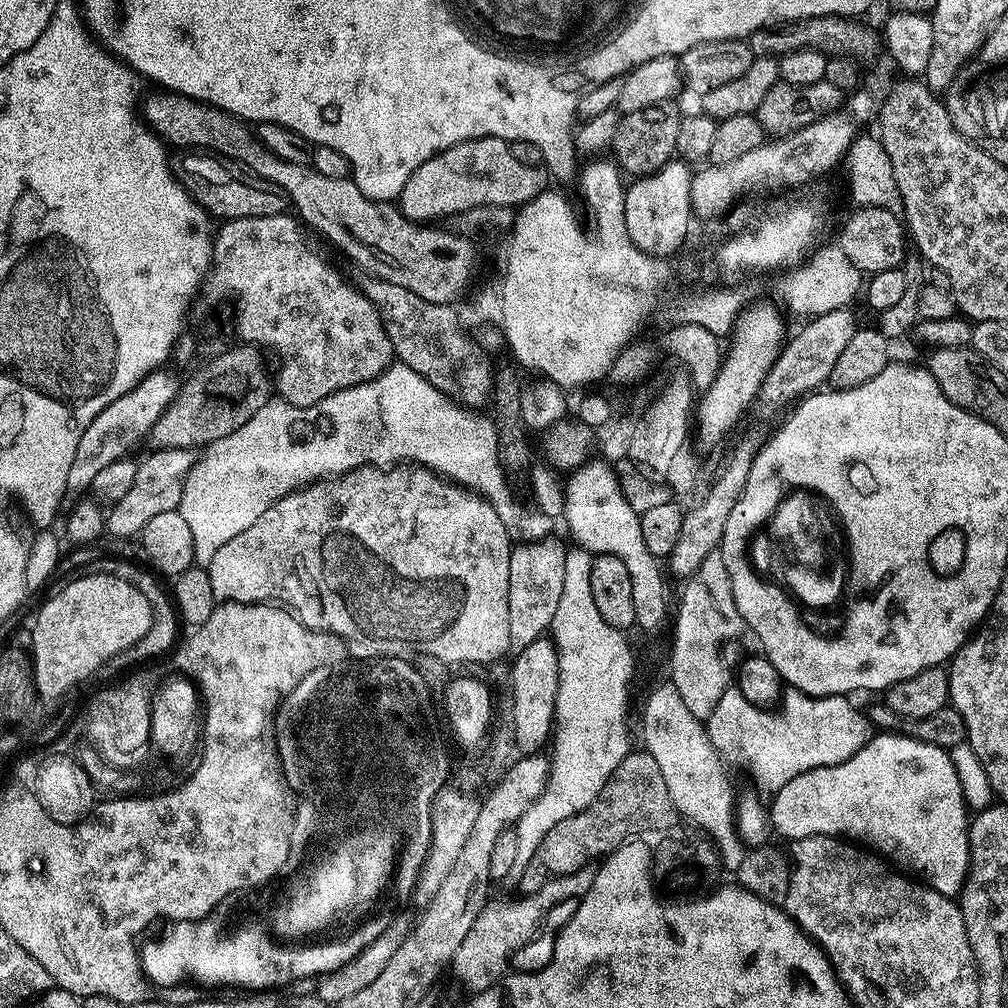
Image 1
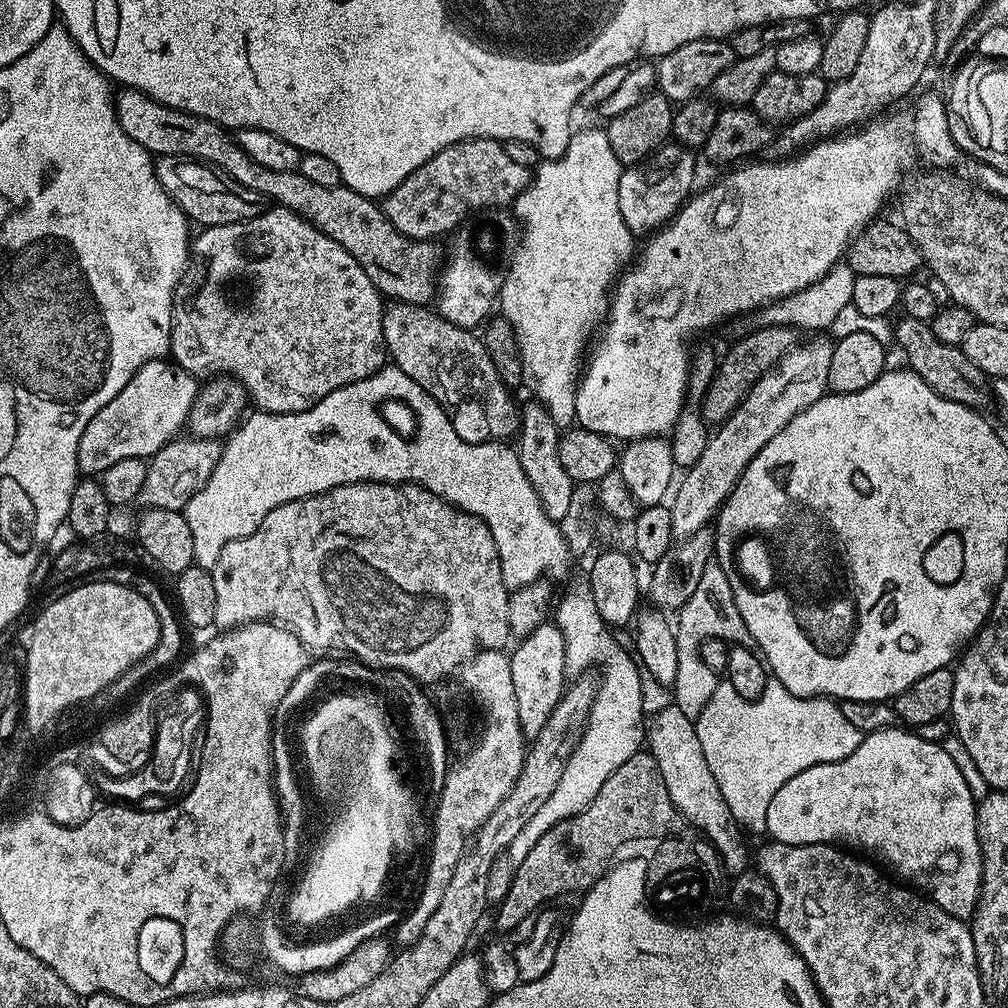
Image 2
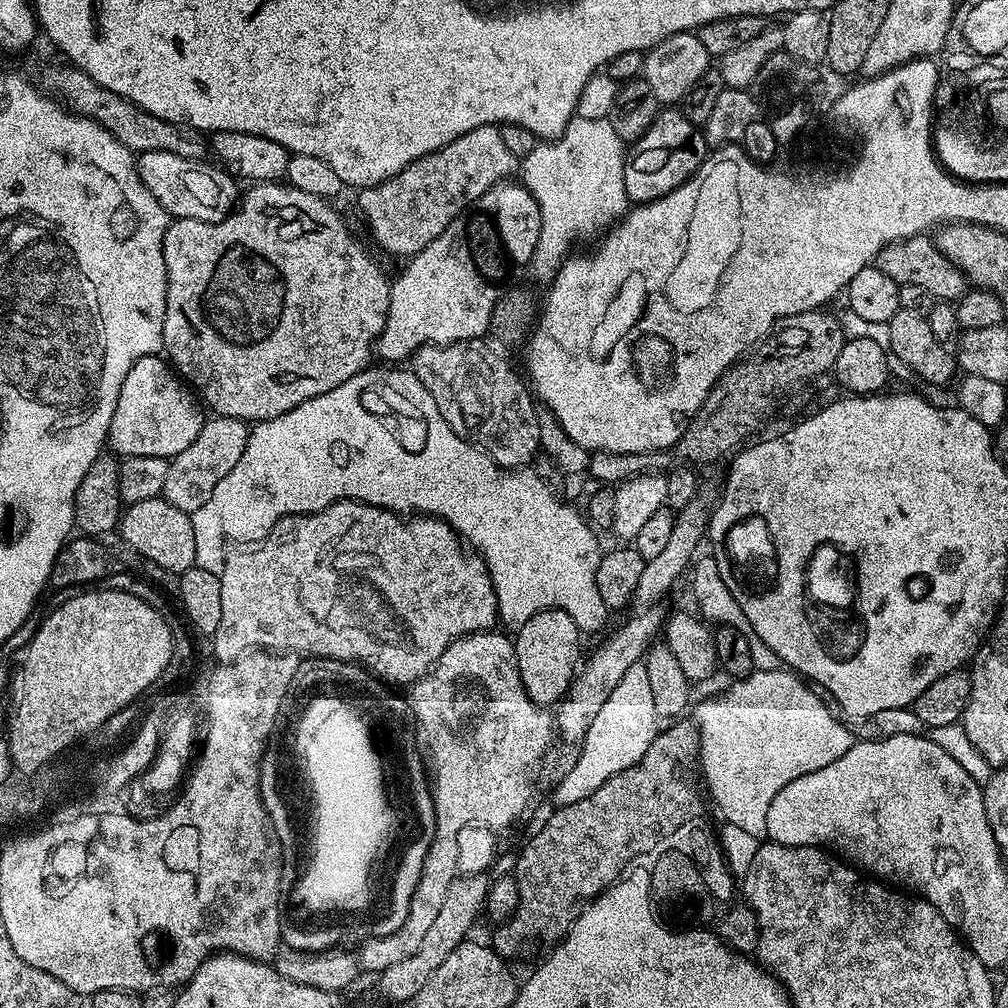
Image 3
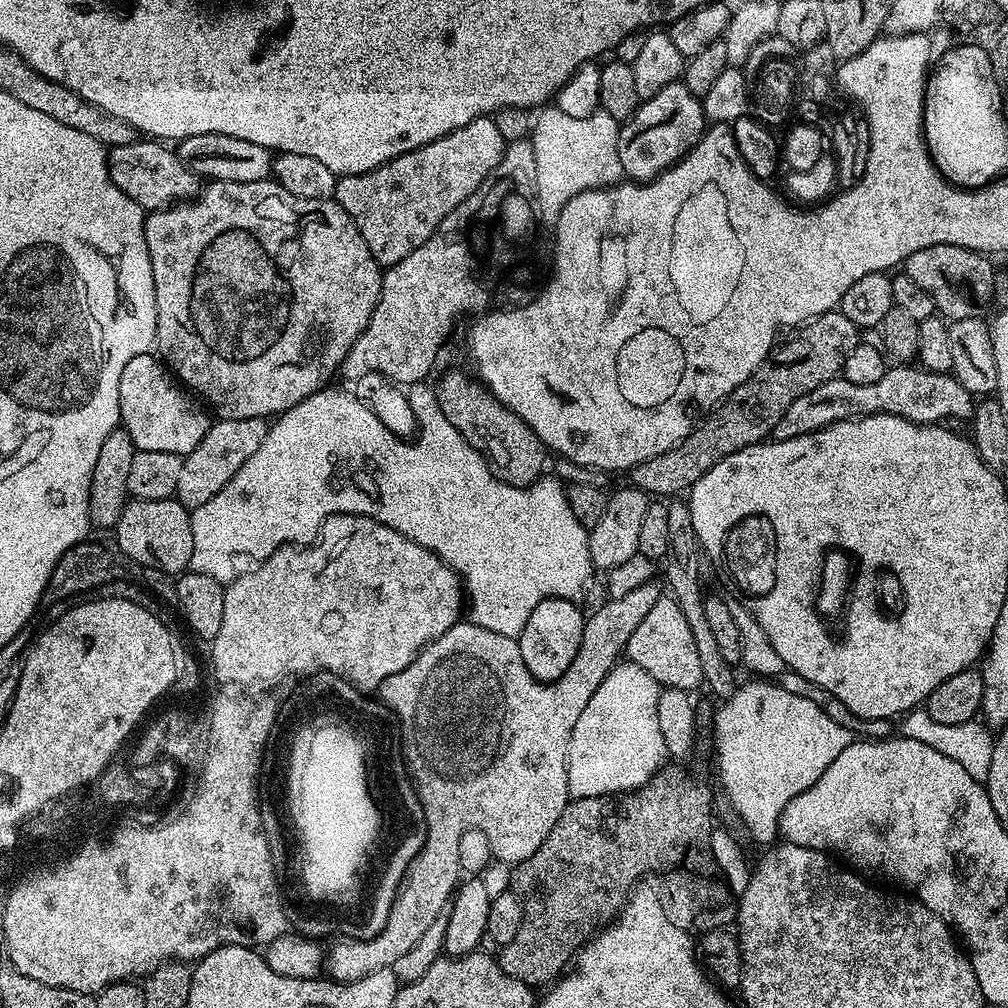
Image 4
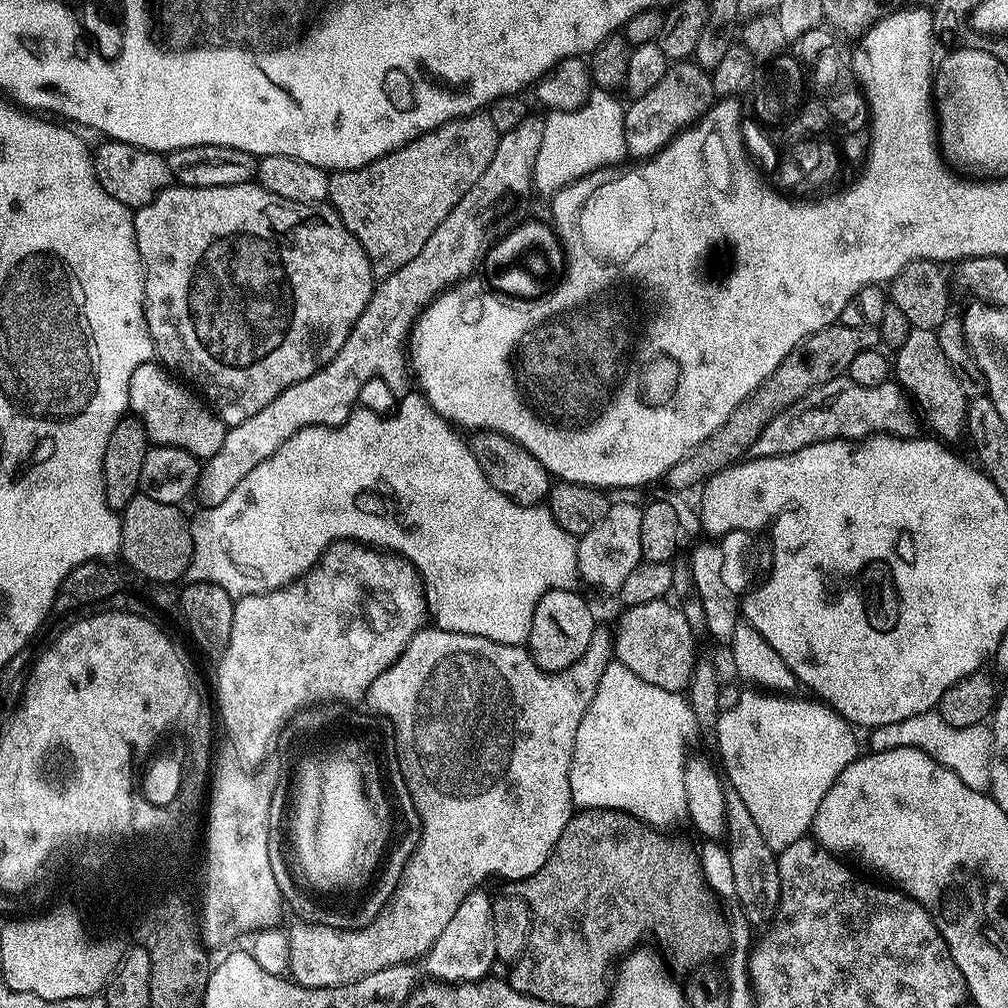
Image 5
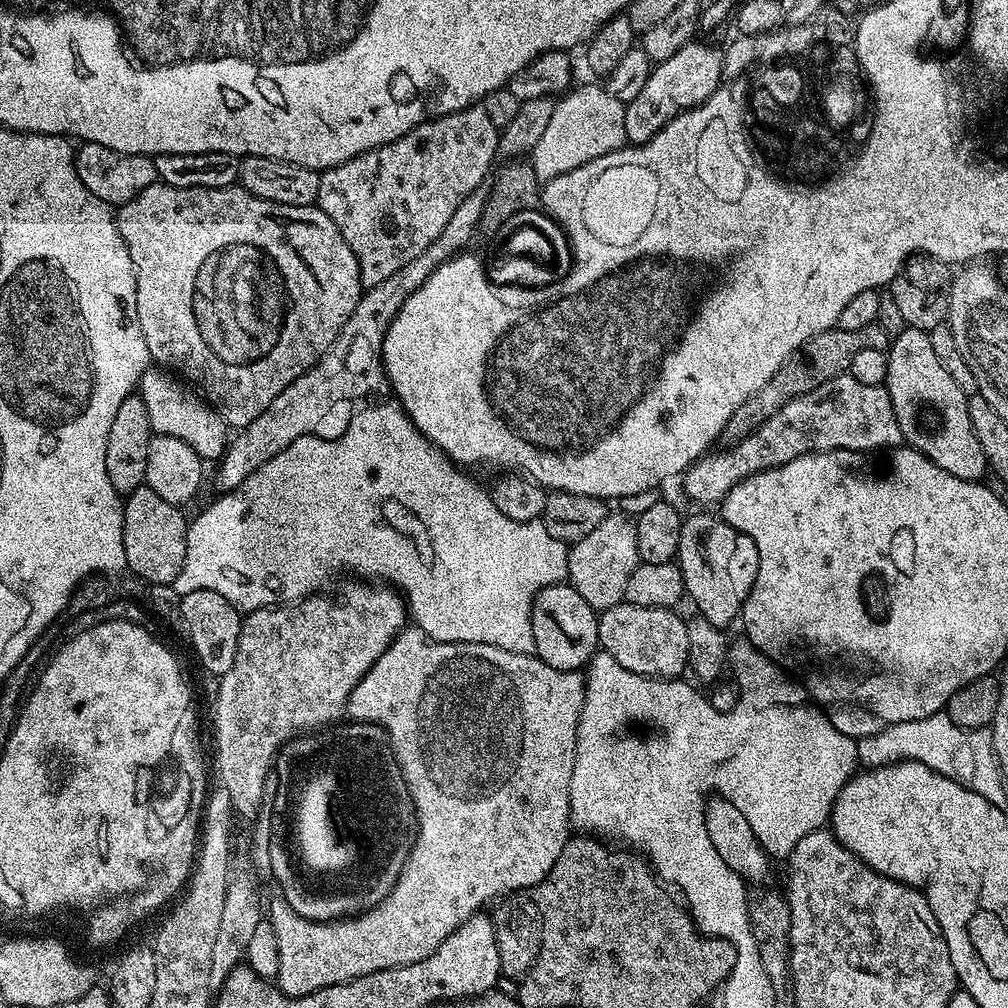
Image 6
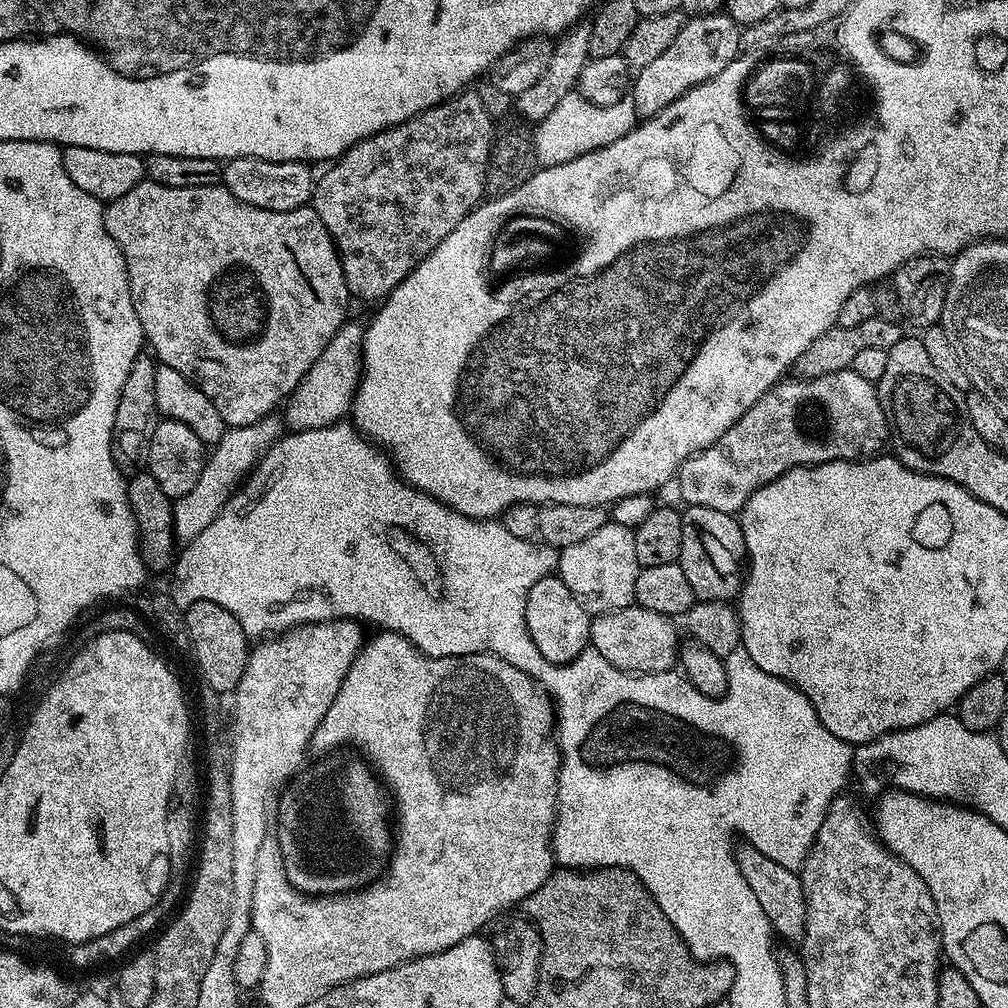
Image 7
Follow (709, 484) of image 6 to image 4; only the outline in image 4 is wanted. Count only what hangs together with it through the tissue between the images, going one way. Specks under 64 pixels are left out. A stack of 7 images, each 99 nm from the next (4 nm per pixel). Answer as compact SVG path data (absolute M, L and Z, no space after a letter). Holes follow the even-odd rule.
M919 366L892 367L882 374L882 378L878 378L878 382L870 382L867 386L837 378L818 386L818 390L810 390L810 394L802 394L802 398L798 398L798 402L790 402L790 410L778 418L778 426L774 426L772 436L777 440L798 438L843 420L859 420L861 416L873 416L879 412L901 416L915 424L971 421L977 401L955 376L947 372L929 372L927 368Z

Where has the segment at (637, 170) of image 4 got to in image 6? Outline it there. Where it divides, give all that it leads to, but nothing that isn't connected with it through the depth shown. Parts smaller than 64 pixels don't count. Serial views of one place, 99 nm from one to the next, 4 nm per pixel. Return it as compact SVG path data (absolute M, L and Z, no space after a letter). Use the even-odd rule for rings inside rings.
M700 43L682 46L678 54L659 61L653 67L650 78L646 78L646 86L642 86L638 98L624 106L629 145L645 144L678 114L697 108L702 102L706 102L706 98L710 98L710 94L714 94L714 90L720 88L725 79L723 51L712 44Z

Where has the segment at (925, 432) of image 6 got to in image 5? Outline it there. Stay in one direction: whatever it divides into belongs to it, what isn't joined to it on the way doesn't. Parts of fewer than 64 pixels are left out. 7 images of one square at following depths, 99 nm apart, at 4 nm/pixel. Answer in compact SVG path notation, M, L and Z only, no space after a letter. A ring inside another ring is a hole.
M912 328L906 334L906 342L894 352L894 376L900 386L921 400L928 410L928 424L941 441L953 442L966 428L969 397L965 396L950 362L946 362L946 354L942 354L942 346L938 344L935 331L931 328Z

